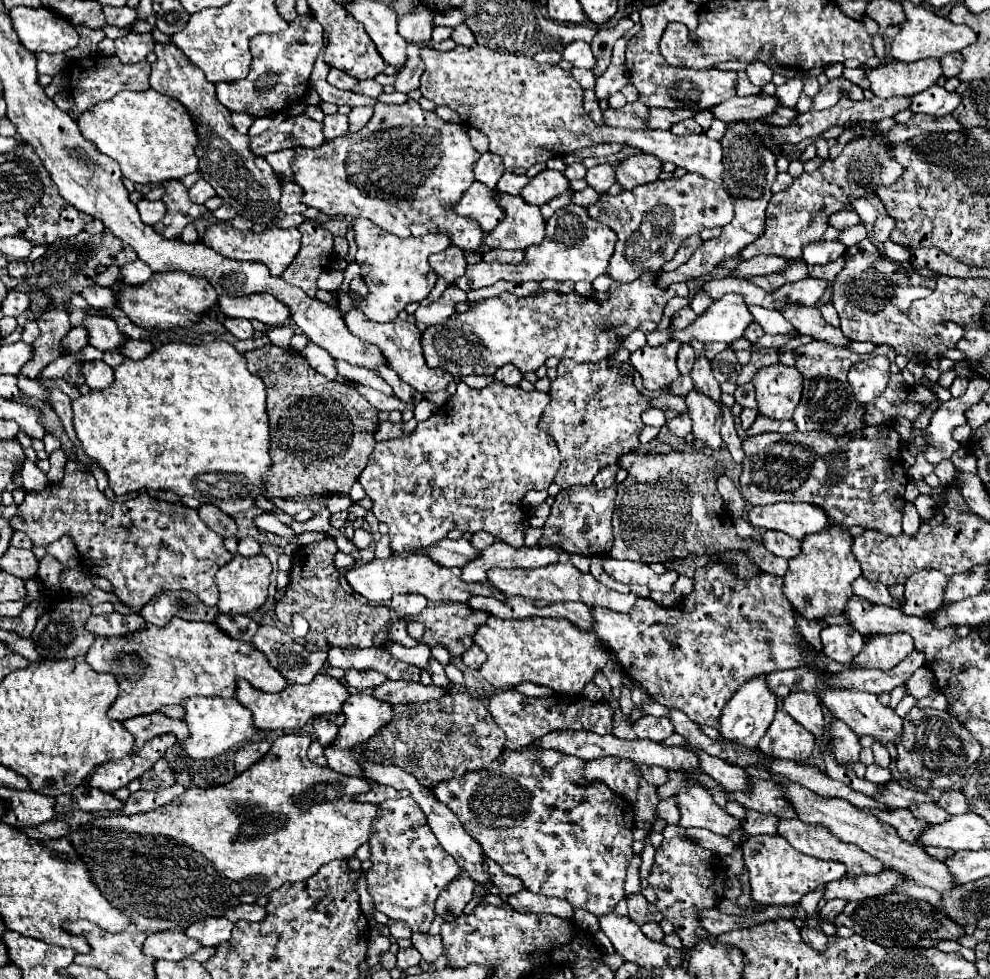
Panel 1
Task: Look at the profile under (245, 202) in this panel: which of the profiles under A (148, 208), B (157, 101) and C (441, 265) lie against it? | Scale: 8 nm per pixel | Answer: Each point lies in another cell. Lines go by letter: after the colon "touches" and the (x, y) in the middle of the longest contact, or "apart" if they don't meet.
A: apart
B: touches (190, 117)
C: apart

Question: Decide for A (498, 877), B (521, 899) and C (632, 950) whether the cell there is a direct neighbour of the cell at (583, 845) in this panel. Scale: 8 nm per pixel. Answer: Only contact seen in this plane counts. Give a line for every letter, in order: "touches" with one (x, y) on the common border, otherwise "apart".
A: touches (503, 870)
B: touches (552, 897)
C: touches (605, 913)

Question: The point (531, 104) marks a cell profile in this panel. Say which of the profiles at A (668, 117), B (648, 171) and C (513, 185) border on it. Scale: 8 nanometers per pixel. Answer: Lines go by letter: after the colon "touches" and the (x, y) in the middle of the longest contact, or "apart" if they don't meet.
A: touches (658, 129)
B: touches (653, 155)
C: touches (514, 172)

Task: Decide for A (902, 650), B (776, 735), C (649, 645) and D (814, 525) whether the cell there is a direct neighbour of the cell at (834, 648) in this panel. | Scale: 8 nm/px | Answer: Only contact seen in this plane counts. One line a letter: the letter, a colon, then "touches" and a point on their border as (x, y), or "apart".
A: touches (857, 654)
B: apart
C: touches (833, 659)
D: apart

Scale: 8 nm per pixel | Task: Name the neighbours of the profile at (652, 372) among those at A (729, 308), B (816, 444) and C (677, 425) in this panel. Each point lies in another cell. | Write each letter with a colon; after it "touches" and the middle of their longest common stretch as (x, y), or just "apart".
A: touches (664, 342)
B: apart
C: apart

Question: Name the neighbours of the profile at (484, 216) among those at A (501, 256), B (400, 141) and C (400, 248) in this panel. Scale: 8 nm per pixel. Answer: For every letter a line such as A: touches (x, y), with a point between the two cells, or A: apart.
A: apart
B: touches (466, 216)
C: apart

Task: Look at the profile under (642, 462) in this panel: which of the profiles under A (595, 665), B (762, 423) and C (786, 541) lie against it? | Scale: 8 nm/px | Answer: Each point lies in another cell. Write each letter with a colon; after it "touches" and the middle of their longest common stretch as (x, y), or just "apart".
A: apart
B: apart
C: touches (773, 553)

